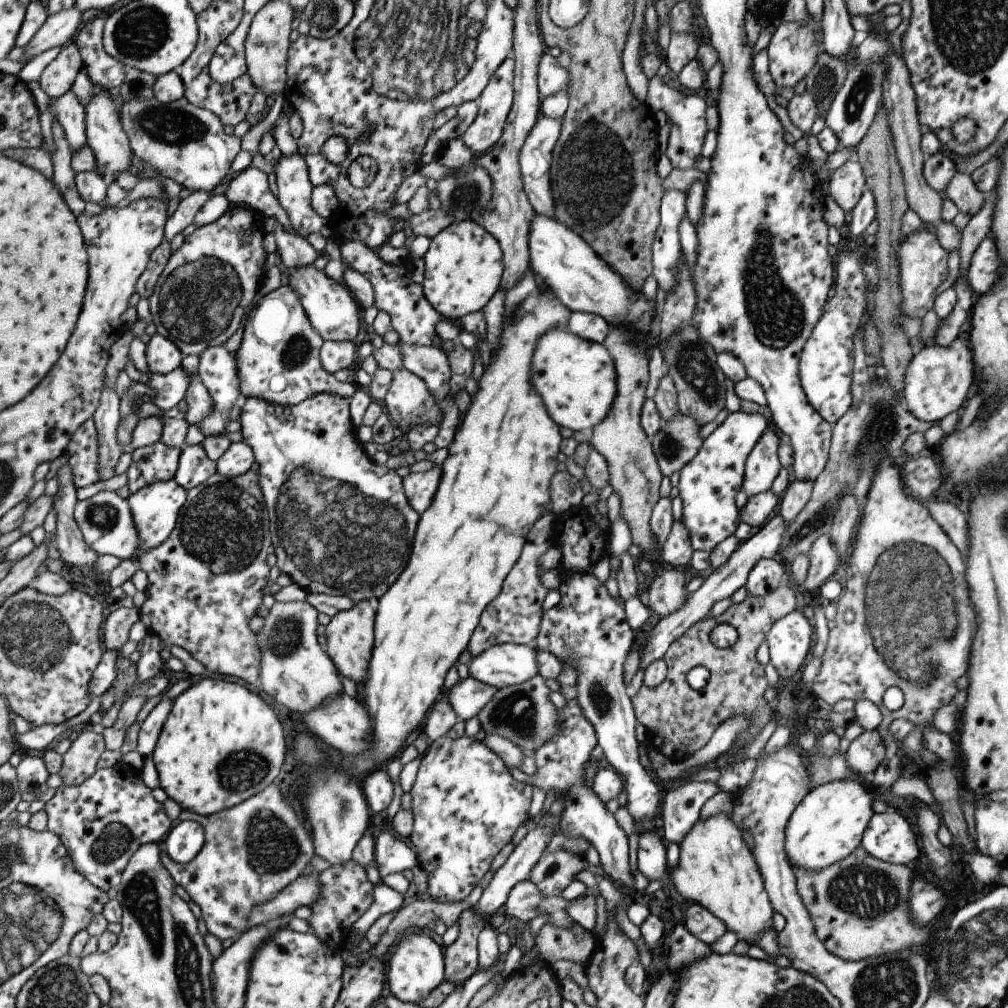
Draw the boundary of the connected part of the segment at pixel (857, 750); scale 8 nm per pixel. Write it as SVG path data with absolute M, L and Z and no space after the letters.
M874 729L856 737L845 753L848 766L862 780L865 774L876 772L884 760L886 747L880 733Z

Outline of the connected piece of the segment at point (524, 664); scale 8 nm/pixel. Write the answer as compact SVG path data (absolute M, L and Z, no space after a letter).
M504 643L491 646L468 664L477 681L497 689L520 685L539 674L537 650L531 645Z

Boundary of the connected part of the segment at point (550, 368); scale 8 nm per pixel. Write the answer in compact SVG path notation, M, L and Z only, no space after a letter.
M567 328L549 330L537 342L531 369L531 383L559 427L589 433L608 416L617 395L617 374L603 343L580 338Z

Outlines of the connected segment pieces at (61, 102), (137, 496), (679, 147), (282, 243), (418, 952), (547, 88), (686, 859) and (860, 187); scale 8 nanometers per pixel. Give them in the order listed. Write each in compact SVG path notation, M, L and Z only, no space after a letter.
M68 89L62 96L51 99L51 112L61 122L71 154L87 141L85 133L85 108L78 97Z
M175 479L146 485L127 498L140 541L139 548L130 559L137 560L142 551L157 547L170 536L176 526L178 513L182 506L185 505L186 499L187 490L181 487Z
M657 76L649 82L645 102L653 109L660 108L664 110L667 118L671 120L672 127L670 128L669 144L665 154L671 160L673 168L686 170L697 167L697 163L702 158L700 151L704 142L704 136L708 130L706 122L708 104L697 94L682 94L678 90L678 84L665 84L662 82L662 78Z
M277 222L274 232L277 254L289 269L313 265L320 254L304 237L290 234Z
M412 934L395 948L386 962L388 988L399 1001L418 1005L445 979L444 946L438 945L428 934Z
M548 51L541 54L537 68L537 83L542 99L550 94L564 90L567 92L569 76L567 69L560 67L556 57Z
M719 813L709 818L698 819L688 834L679 844L680 859L678 865L672 868L670 877L667 873L658 880L649 882L648 887L642 894L653 894L660 890L664 884L672 884L678 890L678 894L690 902L698 903L717 916L727 926L727 930L737 934L739 940L745 940L748 944L755 941L766 929L772 929L772 917L775 912L771 905L768 893L761 877L753 852L742 838L742 831L729 815Z
M855 151L847 162L830 174L828 192L836 204L847 212L852 212L866 188L866 179Z

